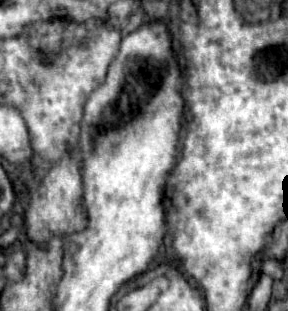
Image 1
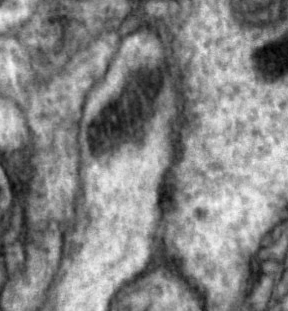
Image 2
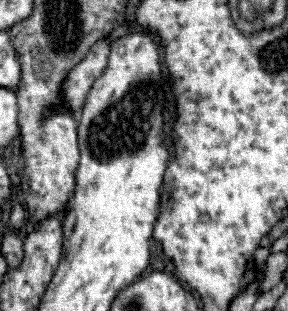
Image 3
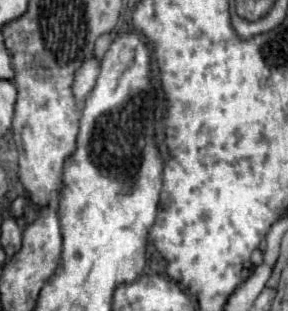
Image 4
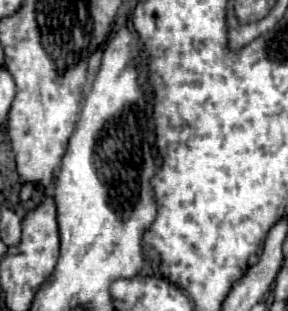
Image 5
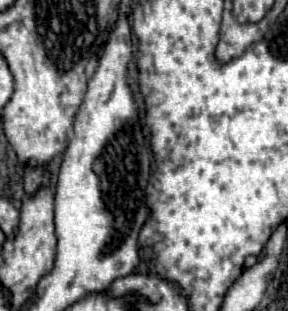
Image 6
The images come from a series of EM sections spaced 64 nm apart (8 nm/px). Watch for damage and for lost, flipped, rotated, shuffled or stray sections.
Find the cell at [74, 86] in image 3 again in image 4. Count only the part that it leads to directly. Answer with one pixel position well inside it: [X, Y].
[87, 74]

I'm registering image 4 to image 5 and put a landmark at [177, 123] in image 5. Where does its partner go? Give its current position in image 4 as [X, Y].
[177, 123]

